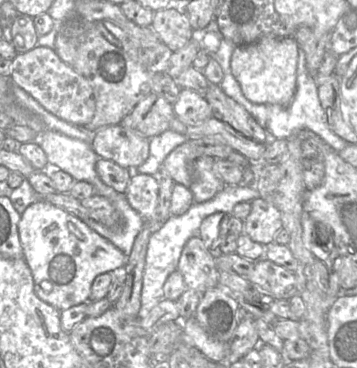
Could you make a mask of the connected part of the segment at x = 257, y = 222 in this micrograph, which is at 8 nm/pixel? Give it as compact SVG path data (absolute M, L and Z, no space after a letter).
M258 197L251 201L251 211L244 221L244 233L253 241L268 246L274 243L283 228L280 211L267 200Z

